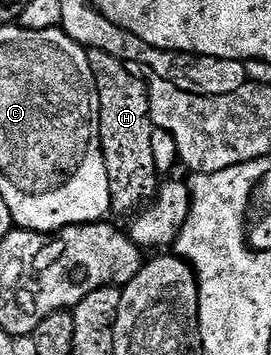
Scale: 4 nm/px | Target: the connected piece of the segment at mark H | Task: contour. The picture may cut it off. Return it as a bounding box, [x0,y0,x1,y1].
[87,49,161,215]

